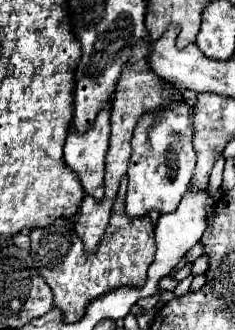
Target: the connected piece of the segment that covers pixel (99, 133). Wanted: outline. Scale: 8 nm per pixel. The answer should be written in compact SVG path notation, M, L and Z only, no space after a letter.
M106 106L92 128L84 134L78 134L70 128L70 134L64 144L64 162L78 174L86 194L100 200L104 196L104 154L108 150L110 136L110 106Z

